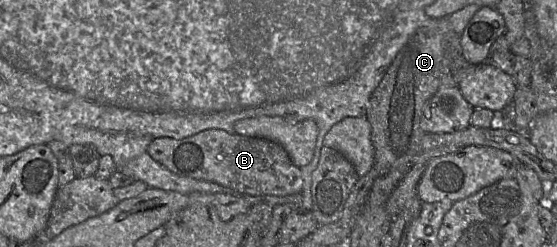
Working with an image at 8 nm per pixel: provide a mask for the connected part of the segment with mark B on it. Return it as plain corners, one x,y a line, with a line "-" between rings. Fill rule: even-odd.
208,129
184,139
157,138
148,146
147,152
154,160
176,175
214,182
235,190
239,195
288,196
301,194
303,190
300,168
293,164
280,144
263,138
229,134
222,129

